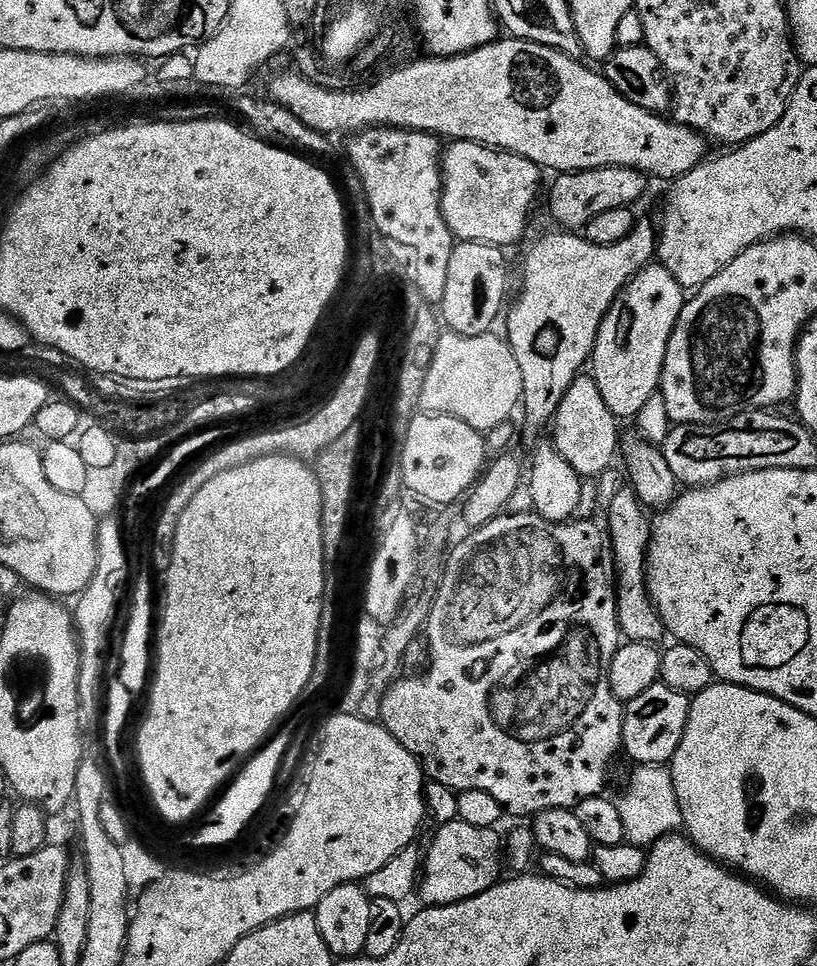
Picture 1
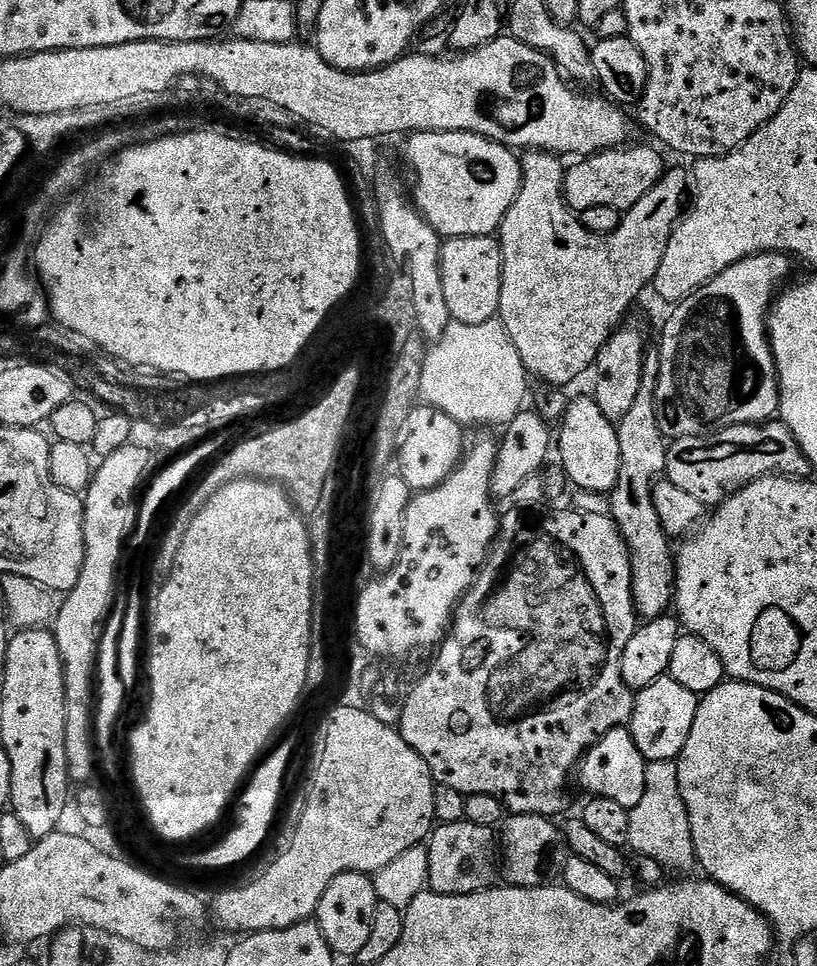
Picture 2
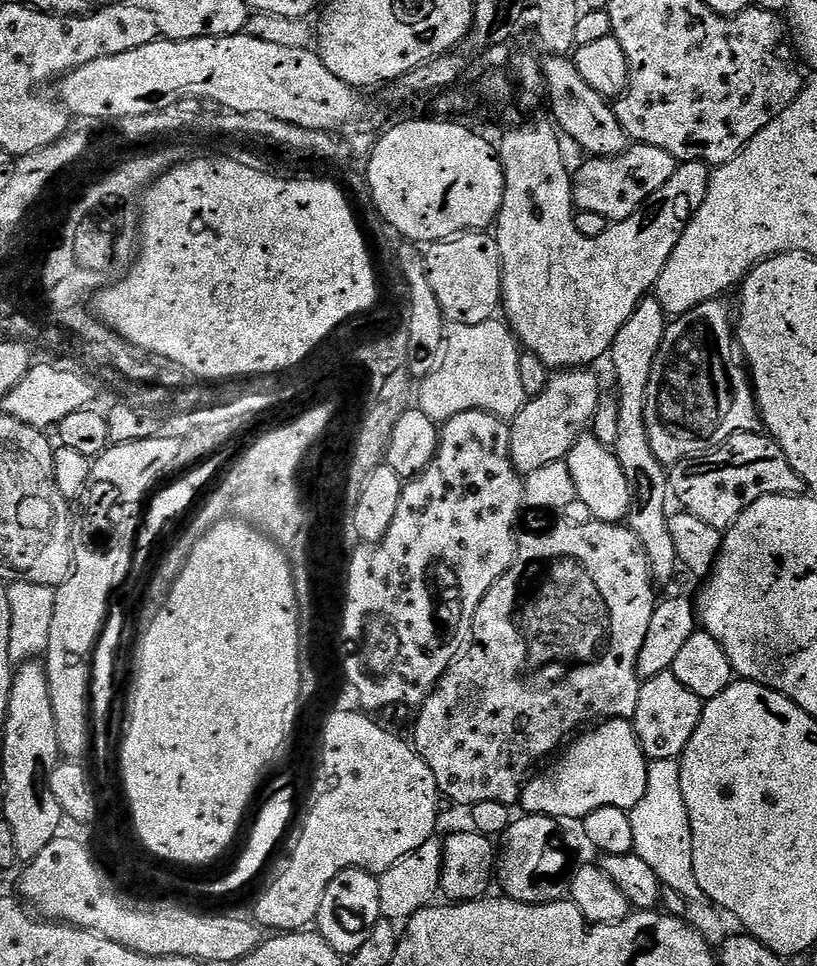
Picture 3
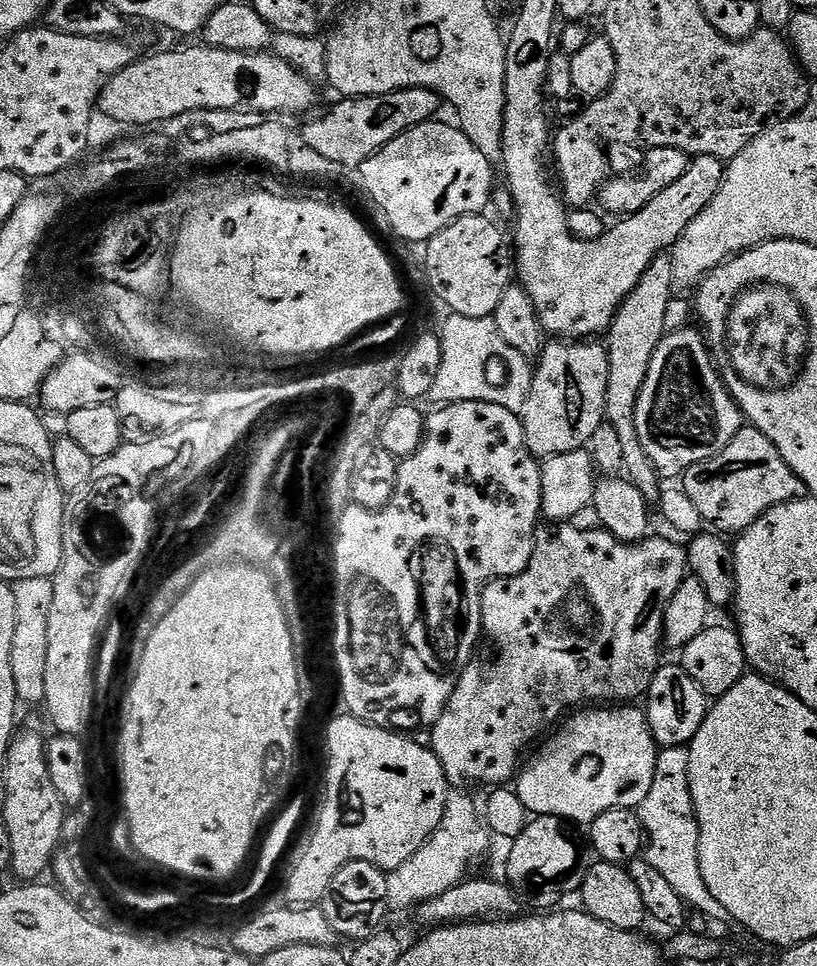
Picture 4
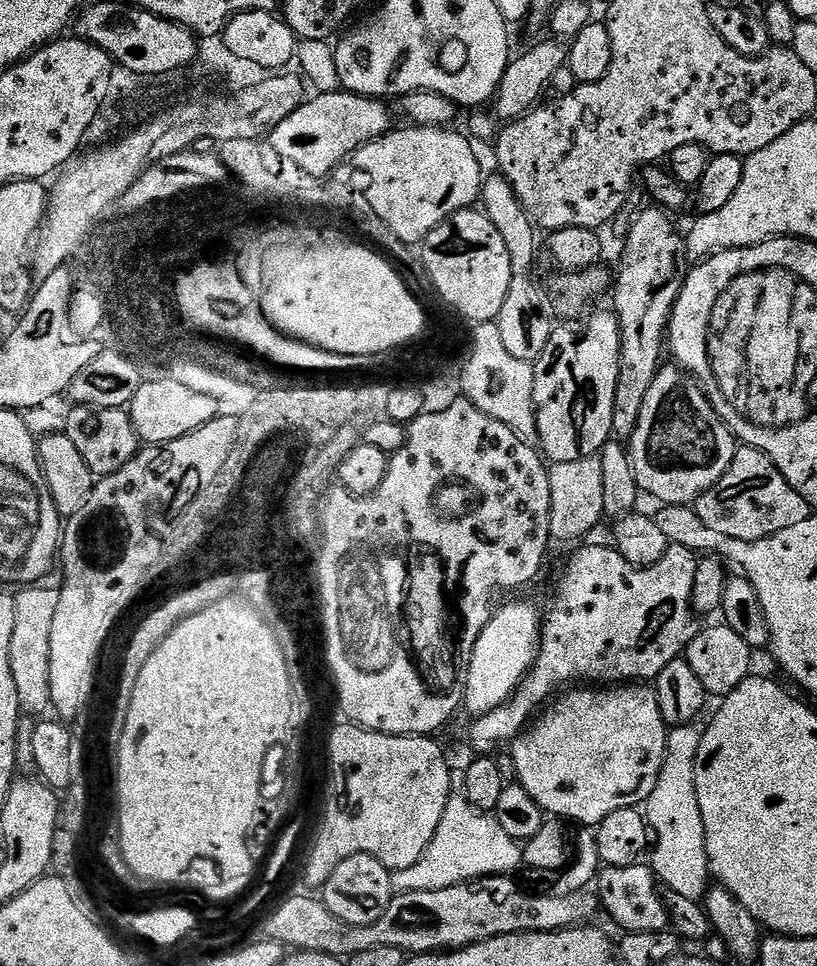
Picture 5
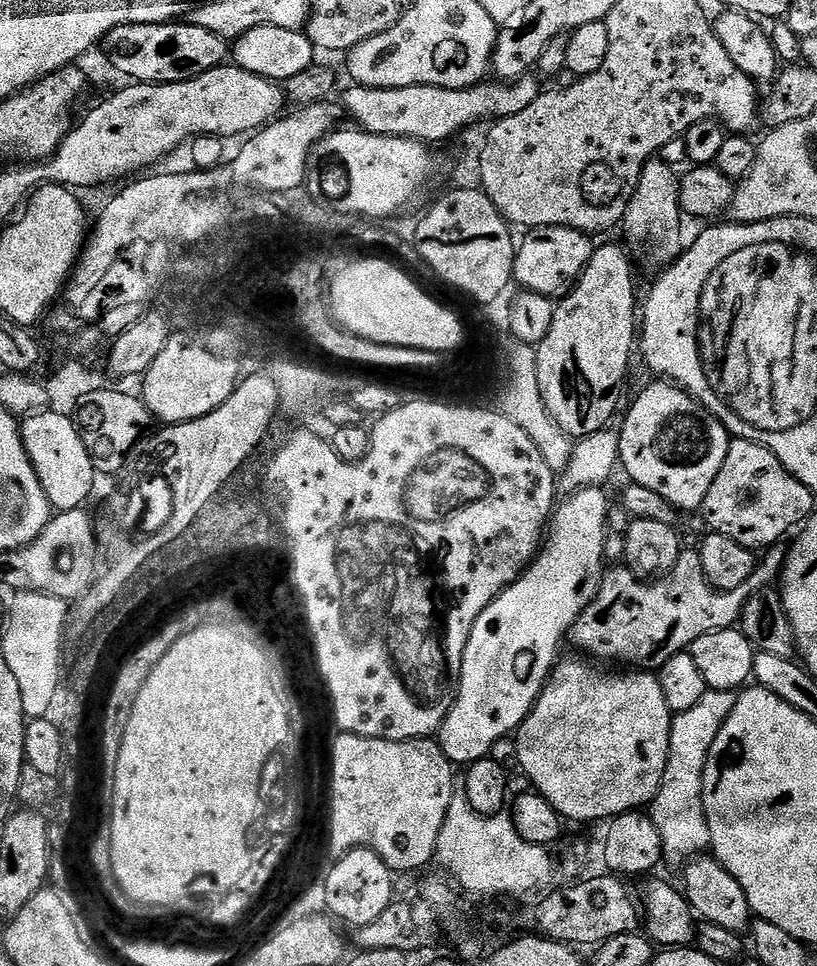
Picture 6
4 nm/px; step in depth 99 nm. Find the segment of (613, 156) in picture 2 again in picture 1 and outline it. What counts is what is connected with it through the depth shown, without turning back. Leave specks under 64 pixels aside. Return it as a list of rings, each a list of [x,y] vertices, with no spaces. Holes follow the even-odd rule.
[[[595,168],[585,172],[565,172],[555,177],[552,189],[548,192],[548,212],[557,220],[559,227],[564,230],[584,230],[589,222],[598,218],[606,210],[615,208],[632,208],[635,200],[647,190],[649,181],[645,173],[633,168]]]

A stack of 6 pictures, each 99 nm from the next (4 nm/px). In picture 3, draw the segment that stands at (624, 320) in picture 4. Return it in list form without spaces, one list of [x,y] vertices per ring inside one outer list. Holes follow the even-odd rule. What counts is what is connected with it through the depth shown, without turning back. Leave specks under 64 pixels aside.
[[[646,298],[636,307],[634,314],[630,314],[630,322],[618,330],[618,338],[614,338],[610,361],[612,368],[616,371],[616,388],[620,405],[618,406],[618,438],[614,445],[614,451],[626,478],[632,487],[632,508],[628,511],[626,521],[627,527],[642,542],[646,550],[648,565],[652,571],[653,581],[657,585],[668,584],[676,576],[678,561],[674,550],[674,538],[670,538],[670,511],[668,512],[668,500],[670,504],[670,476],[666,471],[666,466],[658,462],[654,450],[650,450],[650,434],[646,434],[646,390],[650,386],[650,374],[654,370],[654,362],[658,358],[658,350],[664,341],[664,330],[666,327],[666,317],[662,306],[655,298]]]

